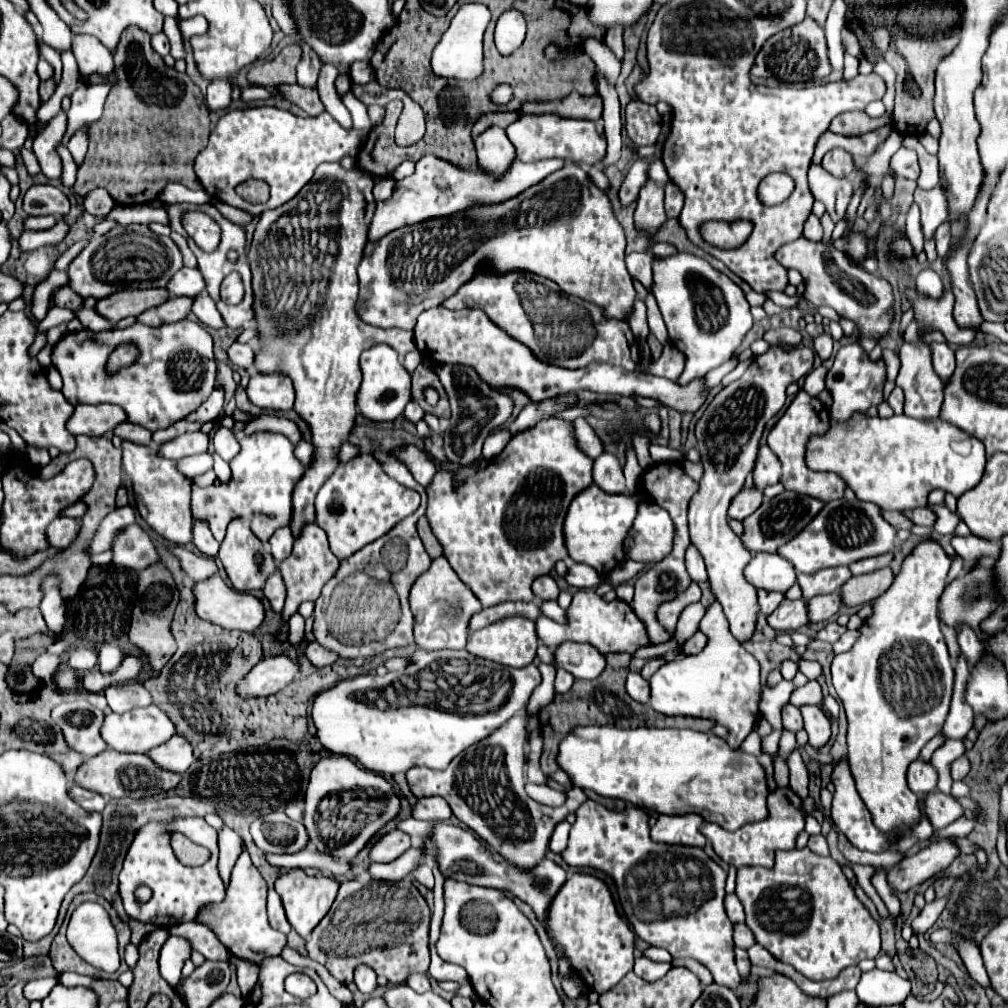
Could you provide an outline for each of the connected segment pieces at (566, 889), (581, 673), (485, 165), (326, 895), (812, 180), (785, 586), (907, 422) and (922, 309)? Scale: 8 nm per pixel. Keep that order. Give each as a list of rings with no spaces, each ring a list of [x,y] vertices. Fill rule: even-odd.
[[[570,875],[550,907],[546,931],[550,941],[564,949],[578,977],[596,993],[612,989],[634,967],[634,933],[618,915],[606,883],[592,875]]]
[[[566,643],[560,645],[556,651],[558,667],[570,671],[576,679],[596,679],[604,667],[606,657],[590,643]]]
[[[498,125],[488,127],[484,133],[480,133],[476,139],[476,151],[478,151],[478,165],[484,171],[490,171],[490,175],[502,175],[506,169],[510,169],[510,163],[514,161],[514,145],[506,137],[506,131]]]
[[[292,869],[288,873],[282,873],[274,881],[274,889],[282,897],[290,925],[296,929],[300,937],[306,939],[312,933],[312,929],[320,923],[320,919],[330,911],[338,893],[338,881],[324,877],[324,875],[306,875],[302,869]]]
[[[812,165],[808,171],[808,183],[814,199],[826,205],[832,221],[840,221],[846,215],[848,203],[854,195],[854,185],[850,179],[836,179],[822,165]]]
[[[756,553],[744,569],[746,579],[756,589],[786,593],[796,583],[796,571],[788,559],[776,553]]]
[[[854,413],[848,421],[830,421],[830,429],[824,435],[812,435],[806,443],[806,465],[814,471],[838,473],[846,485],[856,493],[860,501],[874,501],[882,509],[916,509],[924,507],[928,493],[934,489],[944,489],[954,497],[960,497],[968,489],[980,483],[984,475],[984,445],[970,433],[950,425],[944,419],[914,419],[906,415],[892,415],[888,419],[868,417],[864,413]]]
[[[910,287],[906,289],[906,293],[912,299],[916,319],[924,325],[932,325],[934,329],[940,329],[950,345],[970,345],[974,341],[976,331],[958,327],[958,323],[952,317],[954,295],[950,291],[944,291],[944,297],[938,301],[928,299]]]

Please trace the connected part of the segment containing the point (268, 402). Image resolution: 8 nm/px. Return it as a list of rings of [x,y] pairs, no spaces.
[[[252,373],[246,393],[260,409],[290,411],[294,407],[292,381],[282,373]]]

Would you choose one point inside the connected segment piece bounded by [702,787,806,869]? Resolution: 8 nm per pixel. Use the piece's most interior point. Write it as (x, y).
(755, 844)

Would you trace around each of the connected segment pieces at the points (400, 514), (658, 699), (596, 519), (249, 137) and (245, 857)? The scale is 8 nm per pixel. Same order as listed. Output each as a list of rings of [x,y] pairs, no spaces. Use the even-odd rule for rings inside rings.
[[[360,451],[354,459],[338,465],[316,497],[316,523],[326,531],[330,549],[338,559],[354,555],[364,545],[386,535],[398,521],[412,515],[420,505],[420,493],[398,485],[382,473],[370,451]]]
[[[712,601],[700,621],[700,631],[708,635],[708,645],[690,657],[678,657],[666,663],[650,677],[650,705],[664,715],[688,715],[716,719],[718,725],[730,729],[728,743],[738,749],[746,735],[754,729],[760,703],[760,663],[730,633],[728,619],[718,601]]]
[[[590,485],[590,489],[584,489],[582,493],[578,493],[578,497],[574,497],[570,513],[566,515],[566,547],[570,557],[576,563],[590,565],[598,571],[600,577],[606,579],[606,575],[624,557],[622,545],[628,537],[628,531],[634,525],[636,515],[638,503],[630,495],[610,495],[602,491],[598,485]]]
[[[260,105],[260,107],[252,107],[252,109],[232,109],[228,111],[224,117],[220,117],[220,121],[216,123],[212,135],[210,135],[210,143],[204,151],[198,153],[196,161],[194,161],[194,171],[198,181],[202,183],[202,187],[206,189],[206,193],[212,195],[212,187],[216,187],[214,197],[230,203],[234,207],[240,207],[244,211],[250,211],[252,215],[260,215],[266,209],[276,209],[280,205],[284,205],[286,201],[290,201],[292,197],[296,197],[296,193],[312,179],[316,167],[324,161],[340,161],[344,155],[356,157],[366,141],[366,131],[356,131],[356,129],[344,129],[344,127],[334,127],[336,121],[324,113],[318,117],[296,117],[290,111],[282,111],[276,109],[272,105]],[[246,179],[262,179],[270,185],[270,199],[266,203],[260,205],[252,205],[248,201],[244,201],[238,193],[236,187],[240,183],[244,183]]]
[[[247,849],[238,857],[230,883],[226,887],[226,897],[220,903],[204,905],[196,917],[198,923],[210,927],[218,941],[238,959],[246,959],[250,963],[260,965],[266,957],[278,957],[286,947],[286,935],[272,929],[267,916],[268,885],[260,871],[252,865]]]

